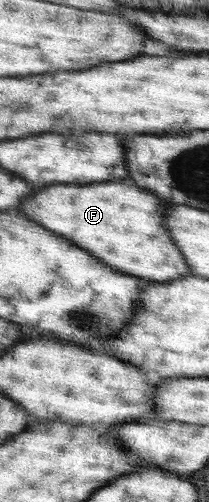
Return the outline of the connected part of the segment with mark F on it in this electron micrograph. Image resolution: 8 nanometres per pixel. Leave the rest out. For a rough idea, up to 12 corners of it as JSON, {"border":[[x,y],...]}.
{"border":[[131,178],[53,185],[16,209],[111,268],[192,275],[169,202]]}

